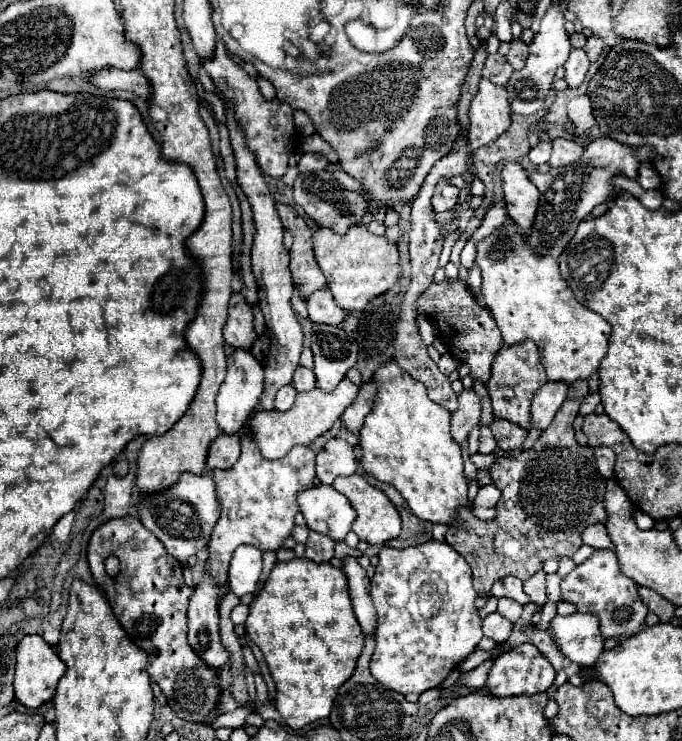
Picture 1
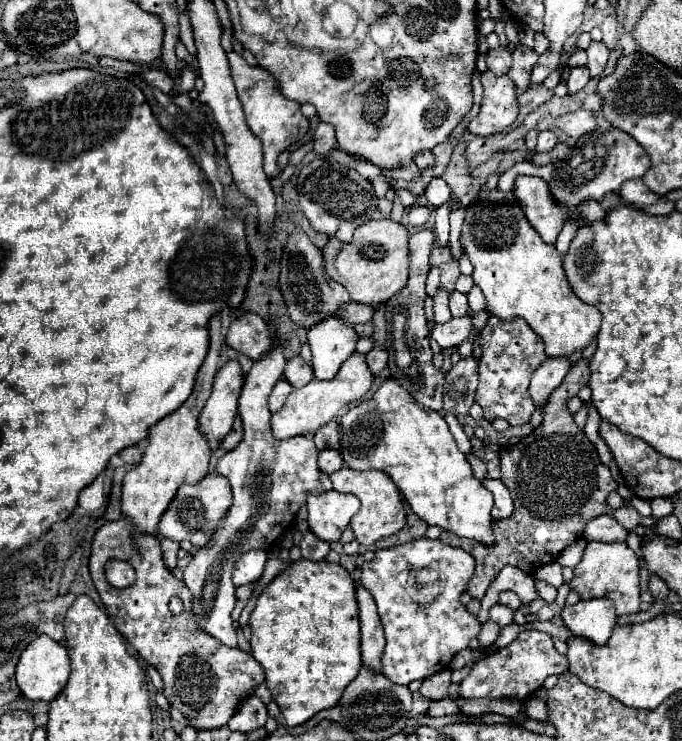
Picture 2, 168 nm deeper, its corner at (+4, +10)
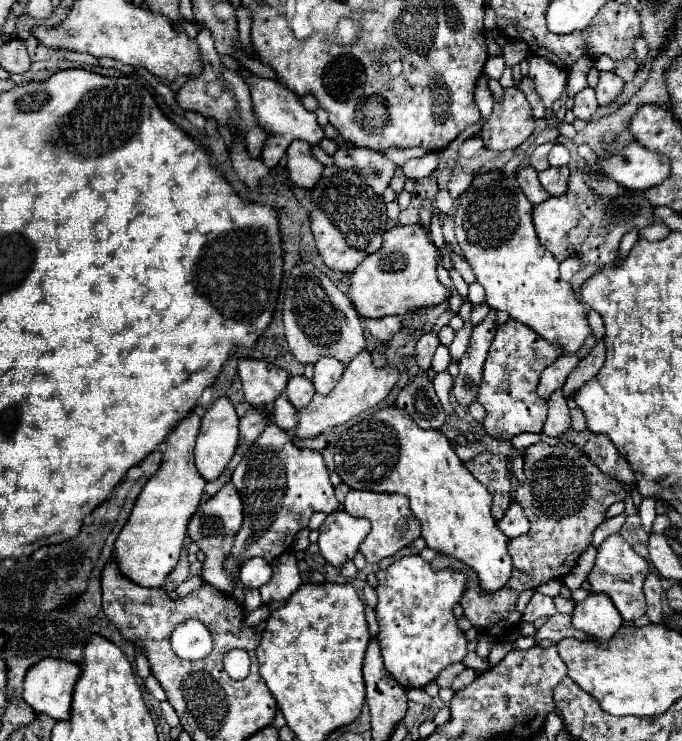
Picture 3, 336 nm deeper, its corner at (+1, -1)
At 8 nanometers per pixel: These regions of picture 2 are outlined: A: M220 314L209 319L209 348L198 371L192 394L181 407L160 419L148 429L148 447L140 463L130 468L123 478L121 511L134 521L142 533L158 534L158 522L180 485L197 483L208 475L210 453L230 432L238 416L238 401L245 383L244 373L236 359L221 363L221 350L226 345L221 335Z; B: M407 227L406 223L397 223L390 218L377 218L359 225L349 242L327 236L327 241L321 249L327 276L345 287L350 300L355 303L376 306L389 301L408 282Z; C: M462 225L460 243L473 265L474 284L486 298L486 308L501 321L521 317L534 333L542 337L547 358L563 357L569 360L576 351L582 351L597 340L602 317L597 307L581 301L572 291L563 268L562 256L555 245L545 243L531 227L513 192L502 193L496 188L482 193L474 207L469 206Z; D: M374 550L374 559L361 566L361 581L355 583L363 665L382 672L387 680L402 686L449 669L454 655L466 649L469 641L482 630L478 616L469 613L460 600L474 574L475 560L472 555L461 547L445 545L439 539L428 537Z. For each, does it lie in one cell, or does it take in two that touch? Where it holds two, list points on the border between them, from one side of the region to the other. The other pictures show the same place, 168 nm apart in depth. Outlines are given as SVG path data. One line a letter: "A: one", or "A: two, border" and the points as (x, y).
A: two, border (222, 364), (214, 375), (211, 392), (199, 412), (198, 419), (199, 429), (213, 449)
B: one
C: one
D: two, border (360, 581), (373, 599), (381, 622), (384, 637), (384, 645), (380, 657), (381, 671)

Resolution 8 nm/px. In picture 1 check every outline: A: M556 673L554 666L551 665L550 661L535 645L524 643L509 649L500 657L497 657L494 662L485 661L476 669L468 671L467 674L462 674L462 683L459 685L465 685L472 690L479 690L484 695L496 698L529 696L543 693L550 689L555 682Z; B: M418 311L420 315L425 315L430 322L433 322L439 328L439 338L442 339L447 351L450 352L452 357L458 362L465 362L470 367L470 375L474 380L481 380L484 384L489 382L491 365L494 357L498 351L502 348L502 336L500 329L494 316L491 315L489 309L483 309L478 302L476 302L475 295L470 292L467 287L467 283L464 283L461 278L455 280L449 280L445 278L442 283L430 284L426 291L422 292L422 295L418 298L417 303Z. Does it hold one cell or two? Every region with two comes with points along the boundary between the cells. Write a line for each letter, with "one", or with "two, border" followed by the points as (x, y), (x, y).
A: two, border (493, 662), (487, 676), (480, 690)
B: one

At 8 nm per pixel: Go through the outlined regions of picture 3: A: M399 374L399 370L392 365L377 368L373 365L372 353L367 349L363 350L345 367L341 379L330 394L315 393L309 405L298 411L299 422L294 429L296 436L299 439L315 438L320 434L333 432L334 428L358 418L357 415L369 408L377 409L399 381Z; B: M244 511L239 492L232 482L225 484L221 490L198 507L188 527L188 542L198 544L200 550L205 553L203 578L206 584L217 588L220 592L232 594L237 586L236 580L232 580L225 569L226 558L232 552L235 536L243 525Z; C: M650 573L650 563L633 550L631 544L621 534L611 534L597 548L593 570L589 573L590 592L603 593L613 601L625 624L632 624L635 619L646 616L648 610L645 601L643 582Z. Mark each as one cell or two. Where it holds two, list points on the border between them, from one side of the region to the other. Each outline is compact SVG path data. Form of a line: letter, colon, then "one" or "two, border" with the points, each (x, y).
A: one
B: one
C: one

